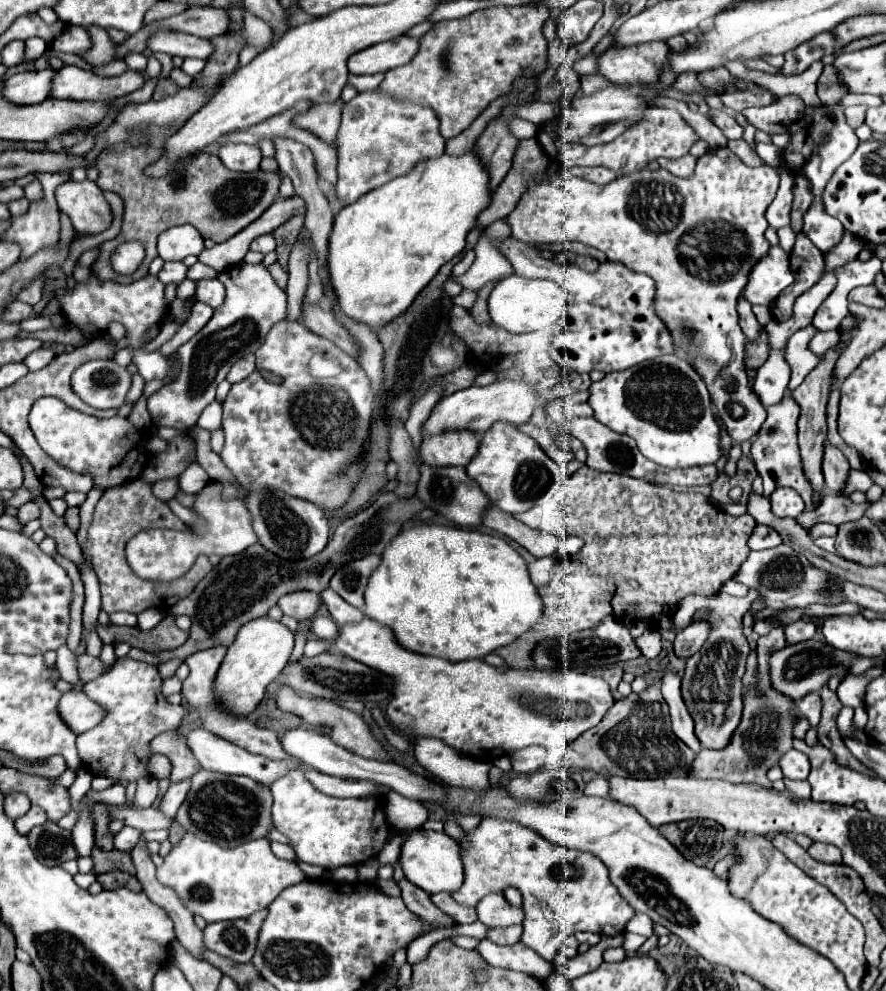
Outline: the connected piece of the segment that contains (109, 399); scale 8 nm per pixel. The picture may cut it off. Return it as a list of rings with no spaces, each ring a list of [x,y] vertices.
[[[91,360],[81,364],[71,376],[71,388],[75,394],[93,408],[119,408],[131,386],[131,374],[127,368],[115,364],[115,360]]]

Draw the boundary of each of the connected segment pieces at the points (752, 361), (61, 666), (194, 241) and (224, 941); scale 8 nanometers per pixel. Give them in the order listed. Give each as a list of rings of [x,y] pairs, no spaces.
[[[761,328],[759,338],[755,342],[747,340],[747,344],[745,344],[745,358],[743,358],[745,368],[759,368],[763,364],[763,360],[769,358],[769,348],[767,346],[769,346],[767,332],[765,332],[765,328]]]
[[[65,644],[57,648],[57,670],[61,672],[61,678],[73,684],[73,690],[81,690],[83,682],[77,676],[77,654],[69,650]]]
[[[185,224],[185,226],[175,226],[165,230],[159,236],[159,256],[163,260],[183,260],[189,254],[199,256],[203,252],[203,238],[201,234]]]
[[[261,910],[245,920],[207,924],[203,930],[203,944],[205,948],[235,962],[249,962],[255,954],[259,926],[265,916],[267,910]]]

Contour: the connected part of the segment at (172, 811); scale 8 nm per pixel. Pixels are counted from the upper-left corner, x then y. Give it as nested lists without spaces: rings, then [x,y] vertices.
[[[183,780],[183,782],[177,782],[177,784],[171,784],[171,786],[169,786],[169,790],[165,792],[165,796],[163,796],[163,800],[161,800],[161,806],[159,806],[159,810],[161,810],[167,818],[175,818],[179,806],[183,804],[183,800],[185,800],[185,796],[187,796],[187,792],[189,792],[189,786],[191,786],[189,780]]]

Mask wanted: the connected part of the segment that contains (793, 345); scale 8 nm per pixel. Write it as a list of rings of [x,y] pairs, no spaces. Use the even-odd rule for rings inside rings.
[[[807,326],[803,330],[797,330],[789,340],[785,348],[785,362],[791,366],[791,380],[789,380],[789,390],[795,390],[803,378],[809,374],[819,364],[819,356],[809,352],[807,344],[815,336],[815,328]]]

